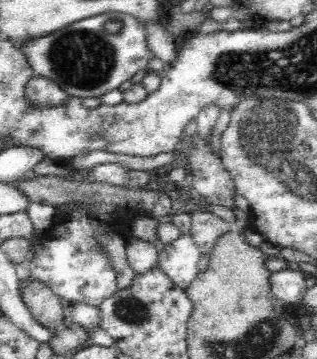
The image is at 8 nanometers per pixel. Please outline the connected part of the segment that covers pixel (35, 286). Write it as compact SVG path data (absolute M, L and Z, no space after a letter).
M27 281L21 289L21 299L27 304L34 320L55 331L62 329L64 309L62 299L57 297L48 285L40 281Z

